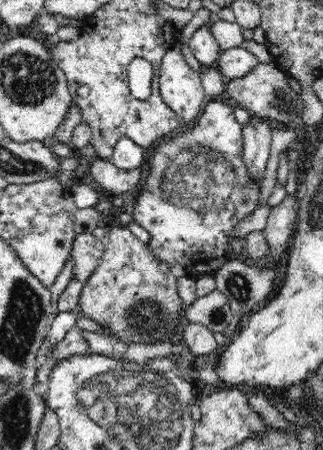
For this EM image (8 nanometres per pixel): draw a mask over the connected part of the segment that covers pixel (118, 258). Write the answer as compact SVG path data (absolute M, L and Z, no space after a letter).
M113 226L109 228L109 243L104 245L105 251L101 263L99 263L99 267L95 269L95 272L89 277L88 281L84 284L83 290L80 292L80 297L78 300L78 308L83 312L83 315L87 319L93 320L96 324L98 324L102 329L103 333L109 335L110 337L115 338L121 342L124 342L128 345L126 351L122 353L108 353L104 354L111 360L115 360L118 363L129 363L133 361L135 365L148 365L150 362L155 361L156 357L159 356L170 356L172 363L177 362L177 359L184 354L181 352L181 346L188 346L187 340L182 337L183 330L179 330L179 326L184 323L184 311L186 307L183 305L183 300L181 300L181 296L179 296L179 291L177 290L177 279L171 273L170 267L164 265L163 263L158 263L157 260L154 259L154 256L149 252L149 246L146 243L141 242L133 233L123 226Z

